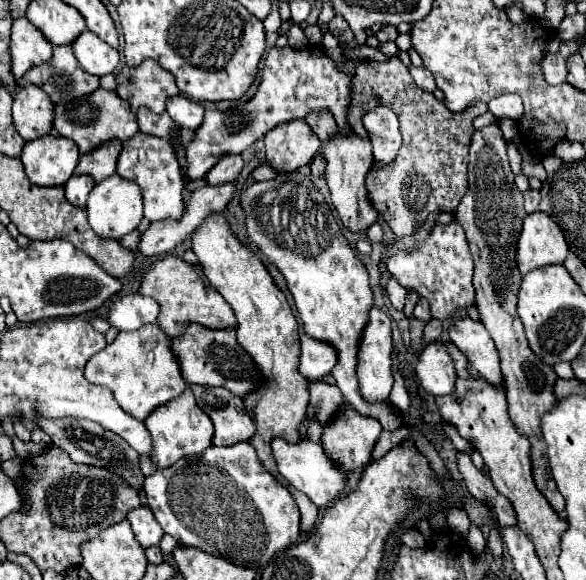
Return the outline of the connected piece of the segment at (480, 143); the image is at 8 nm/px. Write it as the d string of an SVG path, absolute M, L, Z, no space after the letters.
M489 125L475 131L469 151L469 189L455 209L455 219L467 233L469 249L475 261L475 299L481 323L489 331L501 355L501 371L505 375L505 395L509 403L509 417L517 431L525 435L531 445L543 443L541 415L555 405L553 385L557 375L551 365L537 359L531 351L523 323L517 315L517 293L521 285L521 271L517 269L517 241L525 217L523 195L515 185L515 175L509 167L507 145L499 125Z

